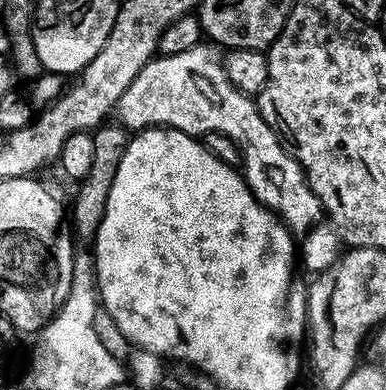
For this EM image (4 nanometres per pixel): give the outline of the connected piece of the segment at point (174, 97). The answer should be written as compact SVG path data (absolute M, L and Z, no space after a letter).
M198 44L187 52L161 54L154 57L131 80L127 92L119 96L115 118L126 131L146 128L181 130L185 134L203 136L207 132L223 132L241 153L239 169L255 200L273 211L295 239L299 258L313 272L325 272L336 266L343 243L328 218L321 202L313 195L301 165L283 149L271 132L267 120L259 112L250 95L239 92L229 79L226 63L213 44Z

